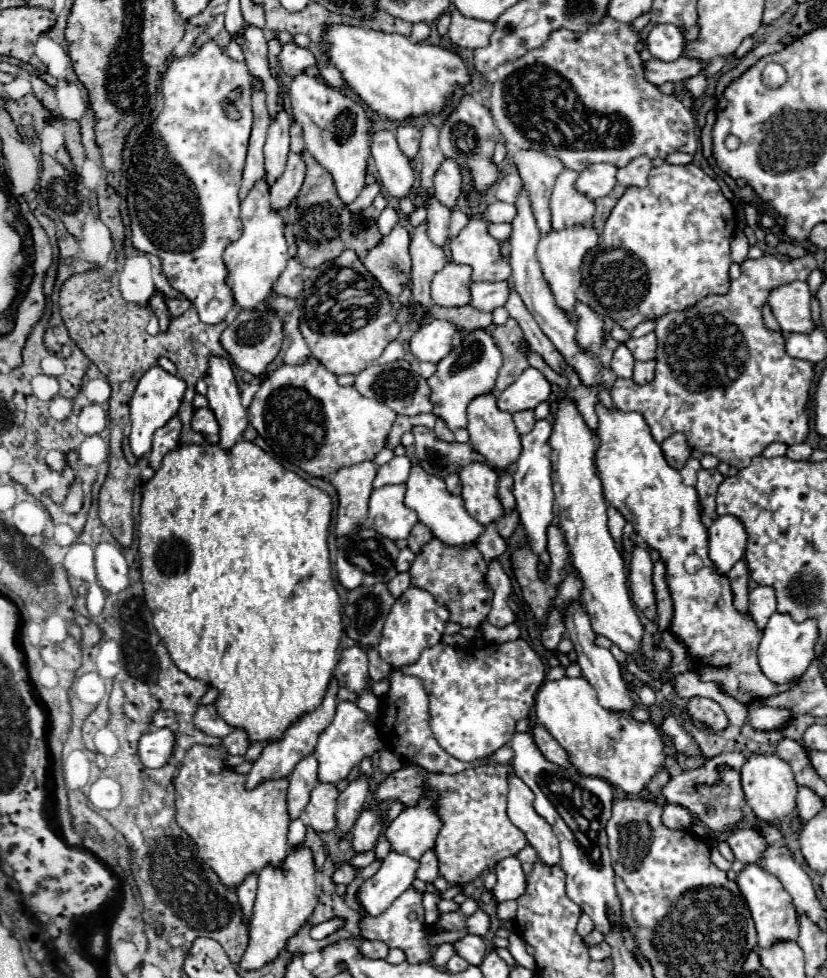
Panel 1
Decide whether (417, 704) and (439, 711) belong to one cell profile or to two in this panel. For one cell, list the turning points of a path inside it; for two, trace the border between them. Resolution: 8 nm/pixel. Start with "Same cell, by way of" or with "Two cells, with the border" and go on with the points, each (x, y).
Two cells, with the border (401, 668), (401, 672), (419, 677), (422, 680), (424, 689), (429, 697), (431, 730), (440, 747), (448, 755), (463, 761)

